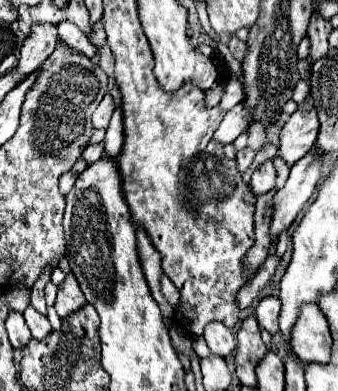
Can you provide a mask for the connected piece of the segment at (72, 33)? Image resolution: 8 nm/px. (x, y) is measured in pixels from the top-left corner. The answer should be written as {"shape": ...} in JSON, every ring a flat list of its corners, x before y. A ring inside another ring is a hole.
{"shape":[[65,20,65,22,61,22,57,28,59,28,59,38,61,38,67,46,75,48,77,52,81,52,81,54,85,54,85,56,89,56,89,58,95,56,97,48,91,44,91,40,87,38,87,34,83,34,83,32,79,30,79,26,75,26,75,24,71,24,71,22]]}

